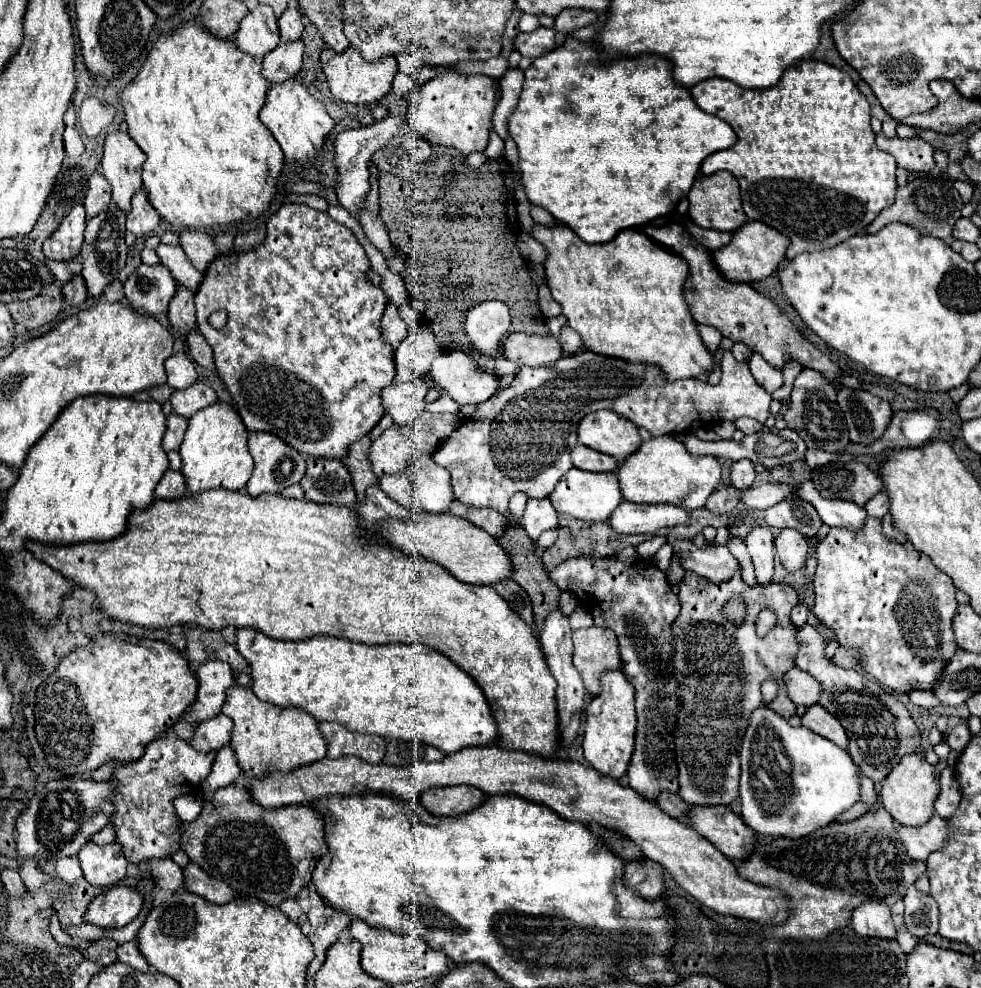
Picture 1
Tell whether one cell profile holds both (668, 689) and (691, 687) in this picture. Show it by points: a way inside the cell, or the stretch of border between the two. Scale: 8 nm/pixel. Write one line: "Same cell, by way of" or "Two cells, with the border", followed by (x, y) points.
Two cells, with the border (674, 649), (671, 665), (673, 666), (673, 675), (679, 681), (679, 689), (681, 689), (680, 713), (677, 717), (676, 728)

